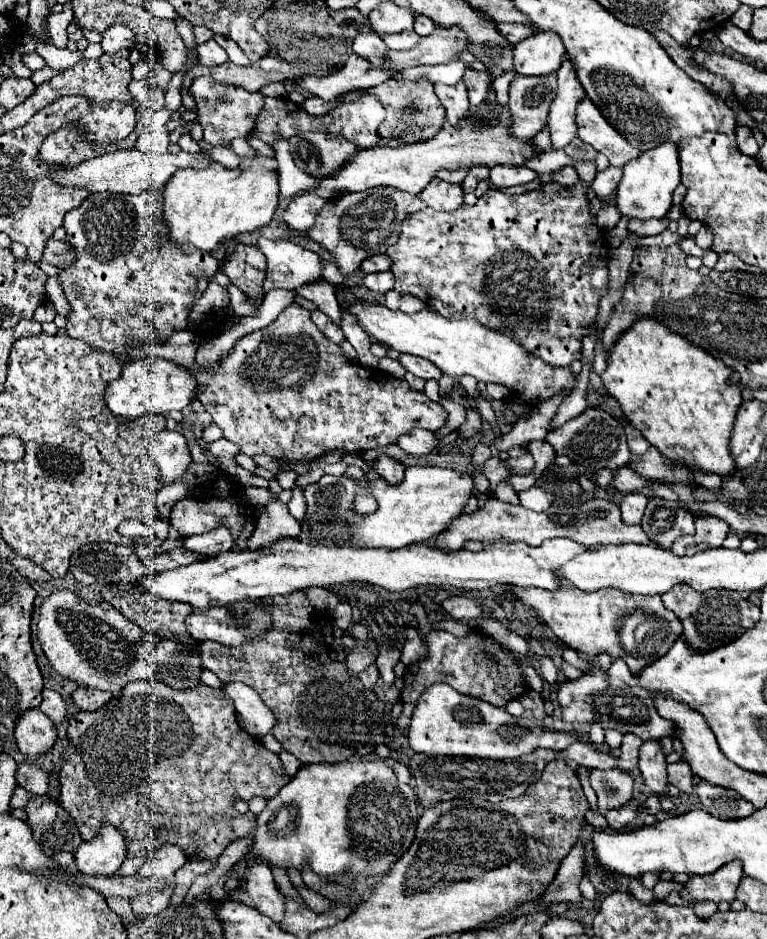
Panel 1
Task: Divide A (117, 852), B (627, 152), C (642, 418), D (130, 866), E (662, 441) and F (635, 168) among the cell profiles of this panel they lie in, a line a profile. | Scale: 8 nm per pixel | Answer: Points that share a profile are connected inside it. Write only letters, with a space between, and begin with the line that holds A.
A
B
C E
D
F

